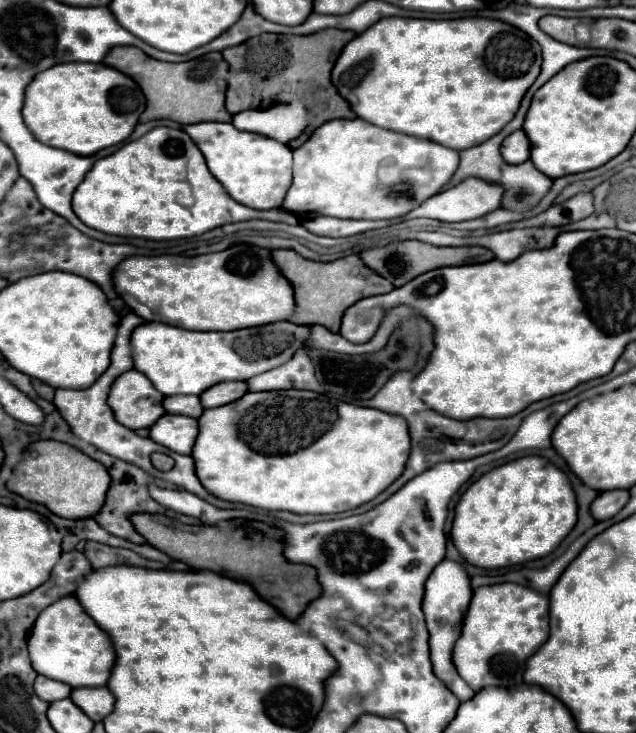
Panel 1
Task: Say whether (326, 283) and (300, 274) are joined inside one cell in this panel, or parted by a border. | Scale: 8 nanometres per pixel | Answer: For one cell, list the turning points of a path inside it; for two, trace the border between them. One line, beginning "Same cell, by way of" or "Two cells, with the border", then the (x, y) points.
Same cell, by way of (312, 265)

